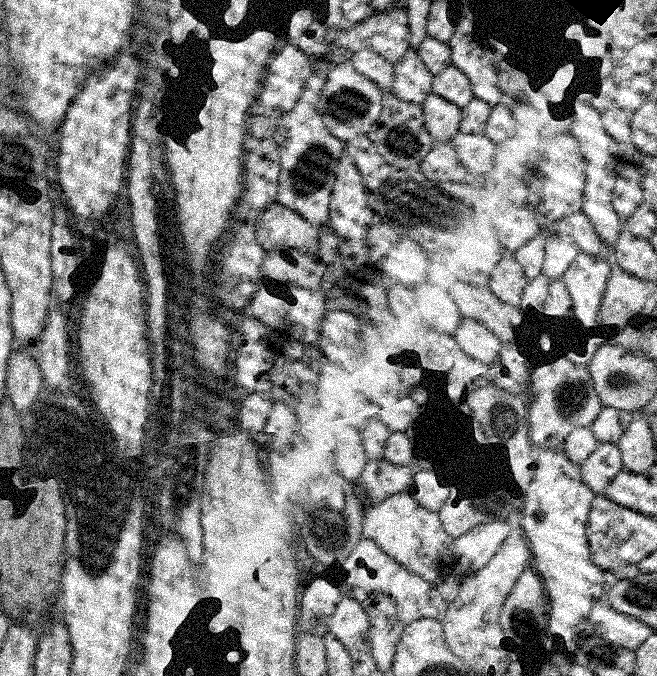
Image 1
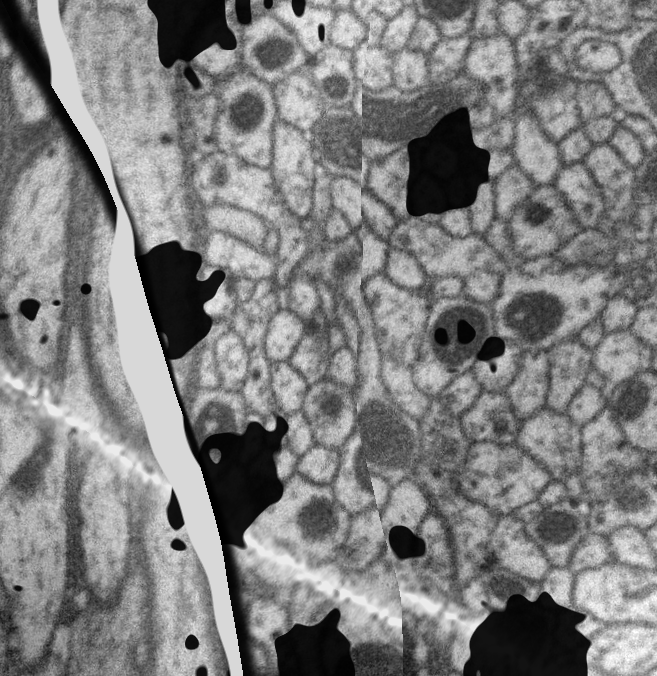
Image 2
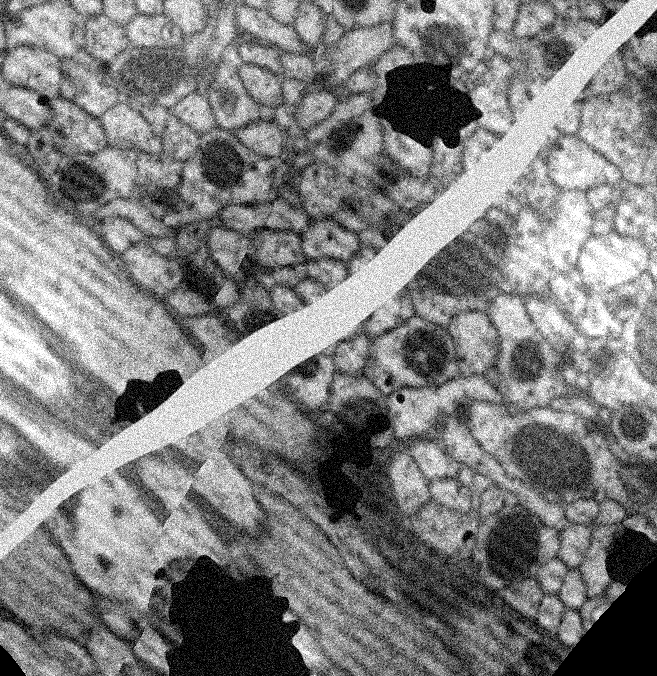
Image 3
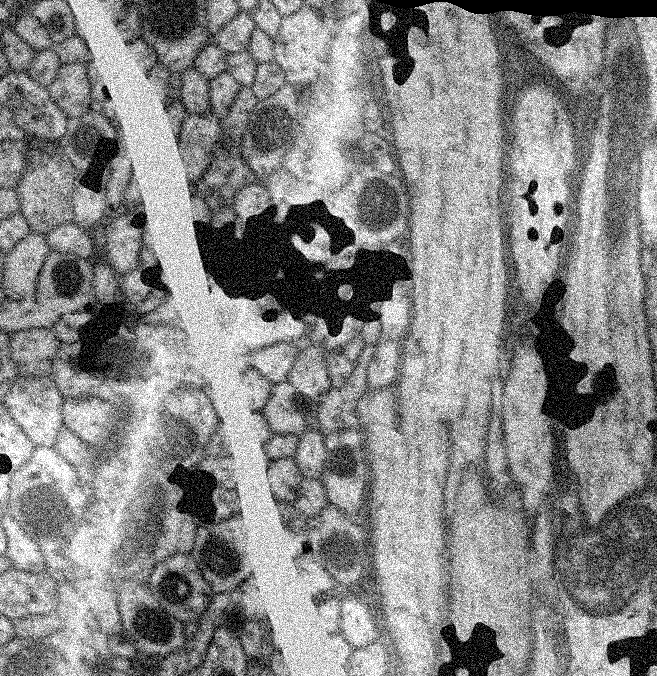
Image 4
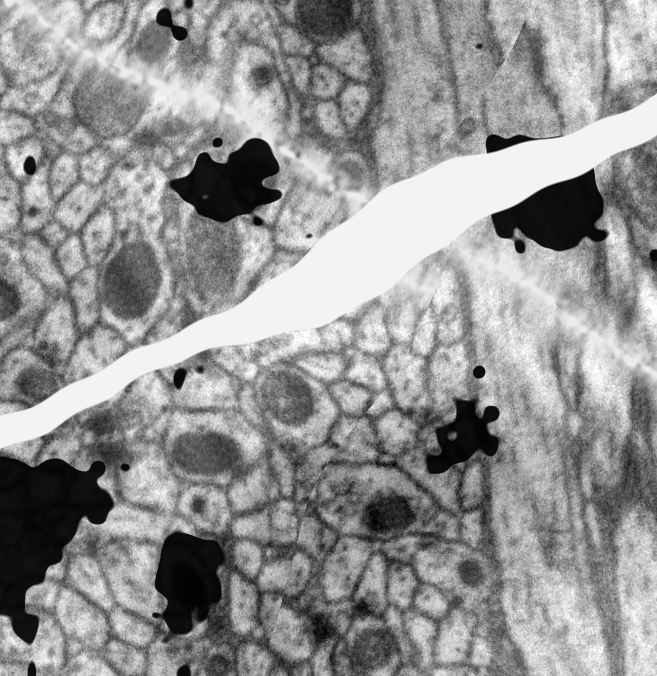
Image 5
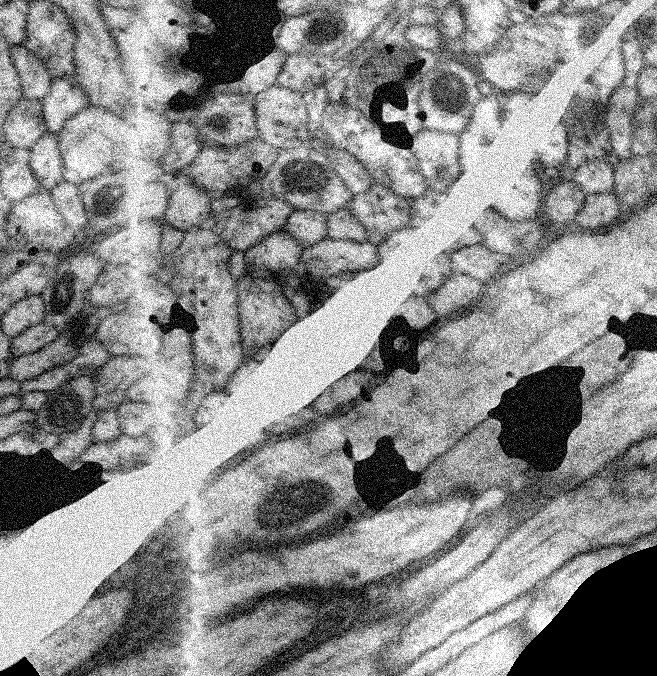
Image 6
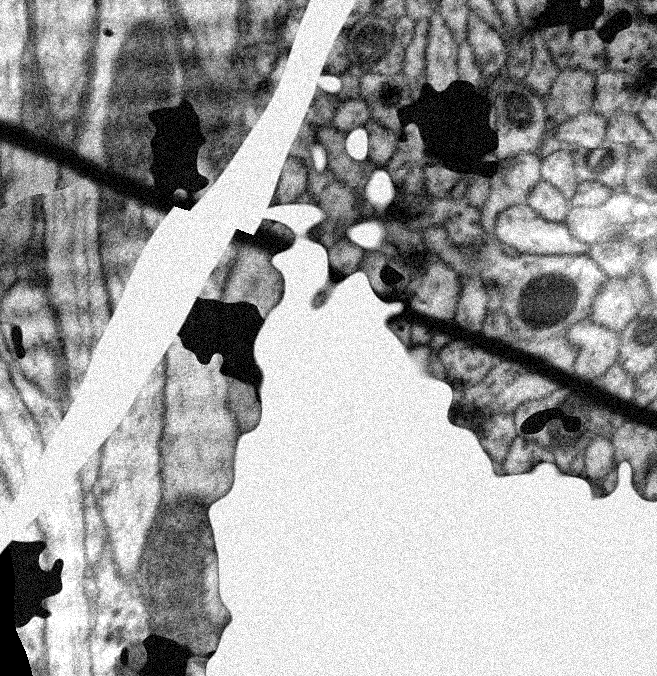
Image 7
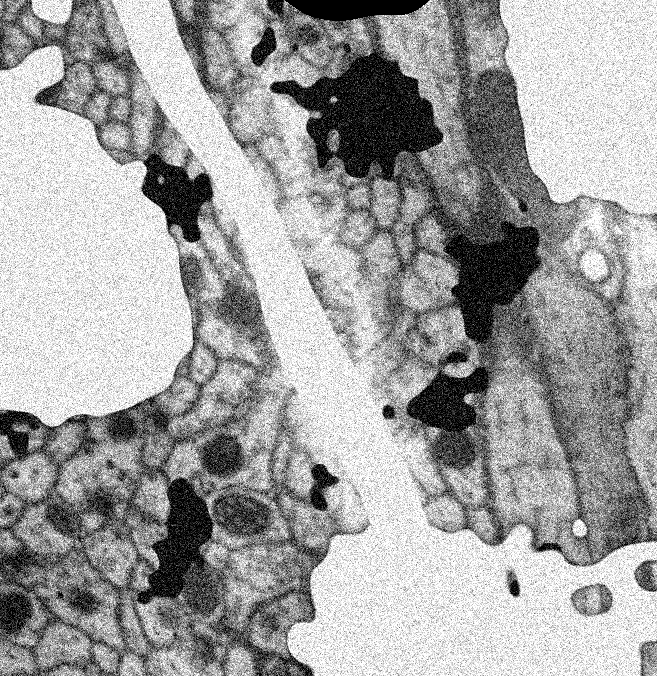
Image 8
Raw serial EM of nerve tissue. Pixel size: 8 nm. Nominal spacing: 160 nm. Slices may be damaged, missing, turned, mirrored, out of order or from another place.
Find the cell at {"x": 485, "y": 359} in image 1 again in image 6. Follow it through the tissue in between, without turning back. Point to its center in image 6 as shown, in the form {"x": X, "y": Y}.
{"x": 224, "y": 169}

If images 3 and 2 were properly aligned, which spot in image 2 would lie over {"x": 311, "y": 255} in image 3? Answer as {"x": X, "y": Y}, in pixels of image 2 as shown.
{"x": 301, "y": 417}

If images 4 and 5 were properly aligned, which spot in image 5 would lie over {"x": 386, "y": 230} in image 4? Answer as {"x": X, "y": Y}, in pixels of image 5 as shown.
{"x": 473, "y": 549}

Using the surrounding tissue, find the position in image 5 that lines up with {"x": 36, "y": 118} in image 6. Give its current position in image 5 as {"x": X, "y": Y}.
{"x": 86, "y": 605}

